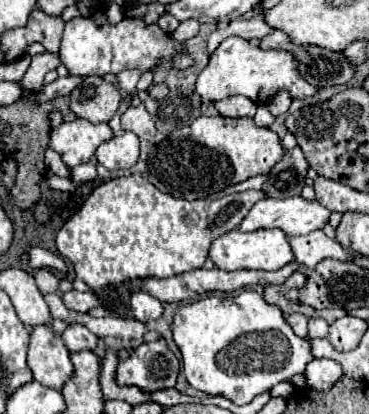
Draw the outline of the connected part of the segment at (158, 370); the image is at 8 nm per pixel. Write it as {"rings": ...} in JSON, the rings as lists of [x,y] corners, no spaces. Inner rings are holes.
{"rings":[[[159,338],[157,342],[141,344],[127,360],[119,362],[117,366],[119,386],[139,386],[145,392],[173,388],[177,376],[179,360],[167,348],[167,342],[163,338]]]}

